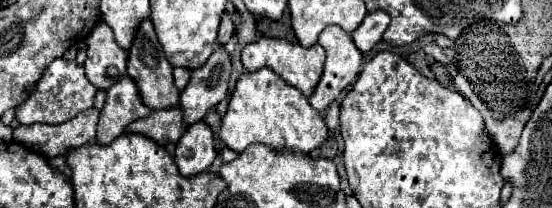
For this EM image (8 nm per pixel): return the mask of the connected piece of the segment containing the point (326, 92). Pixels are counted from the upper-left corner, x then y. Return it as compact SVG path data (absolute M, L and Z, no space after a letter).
M328 26L322 30L318 44L326 50L326 62L320 82L316 84L310 106L324 112L330 102L334 102L358 76L362 54L352 44L352 36L344 34L340 26Z

